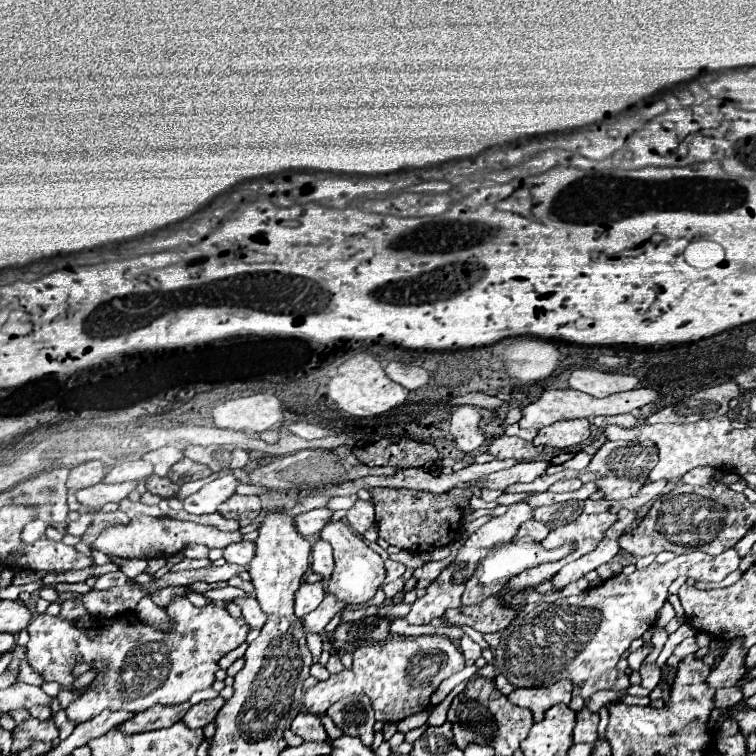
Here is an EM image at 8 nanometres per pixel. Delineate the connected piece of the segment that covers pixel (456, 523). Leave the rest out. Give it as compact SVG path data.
M374 488L370 494L376 508L378 536L384 538L390 546L398 546L414 554L430 552L458 540L462 512L456 508L456 504L466 502L473 495L469 488L454 488L442 494L408 488Z

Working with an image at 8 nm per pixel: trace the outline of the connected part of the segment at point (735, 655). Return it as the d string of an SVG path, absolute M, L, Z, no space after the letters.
M732 640L722 662L712 668L712 672L708 676L708 686L730 688L730 686L738 684L742 680L742 676L746 674L744 656L746 656L746 650L742 650L740 640Z

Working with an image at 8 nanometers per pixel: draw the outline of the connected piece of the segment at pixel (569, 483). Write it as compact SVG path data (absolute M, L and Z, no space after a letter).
M574 478L574 480L560 480L560 482L550 486L550 492L572 492L572 490L578 490L580 486L582 486L582 482L578 478Z

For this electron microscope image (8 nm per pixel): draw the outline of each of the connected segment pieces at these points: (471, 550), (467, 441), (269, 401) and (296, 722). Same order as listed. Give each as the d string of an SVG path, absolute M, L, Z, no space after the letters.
M524 502L508 506L508 512L504 516L488 520L484 526L480 526L458 550L452 566L464 564L464 568L456 570L456 582L466 582L474 572L476 564L482 560L486 552L496 548L498 544L504 544L514 538L518 526L532 518L532 508Z
M460 406L450 418L450 434L454 436L454 446L470 454L488 442L486 432L480 428L482 414L476 406Z
M252 394L218 404L212 418L218 428L252 432L264 432L284 422L282 404L274 394Z
M300 712L292 720L290 730L294 734L298 734L300 738L304 738L306 742L324 742L324 740L328 740L328 734L326 734L326 730L320 722L320 716L310 714L310 712Z

